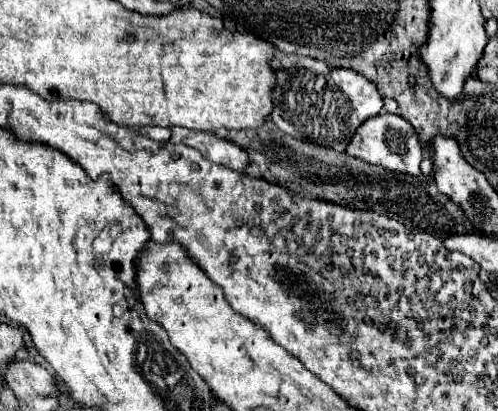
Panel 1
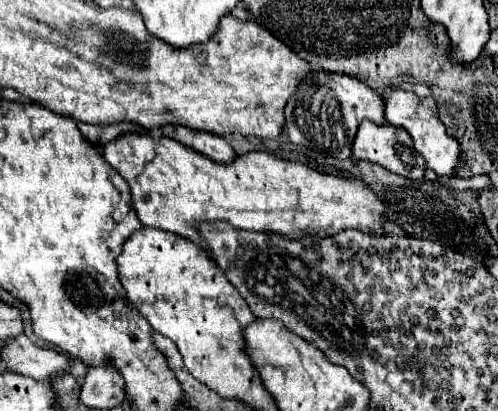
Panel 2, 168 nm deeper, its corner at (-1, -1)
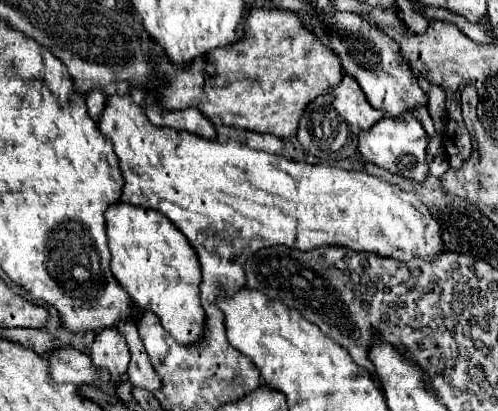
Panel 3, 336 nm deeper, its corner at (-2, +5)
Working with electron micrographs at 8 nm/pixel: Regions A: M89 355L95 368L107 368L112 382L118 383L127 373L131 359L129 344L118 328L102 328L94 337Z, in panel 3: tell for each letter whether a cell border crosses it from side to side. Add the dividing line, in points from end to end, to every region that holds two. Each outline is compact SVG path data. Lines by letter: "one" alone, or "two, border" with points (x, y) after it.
A: one

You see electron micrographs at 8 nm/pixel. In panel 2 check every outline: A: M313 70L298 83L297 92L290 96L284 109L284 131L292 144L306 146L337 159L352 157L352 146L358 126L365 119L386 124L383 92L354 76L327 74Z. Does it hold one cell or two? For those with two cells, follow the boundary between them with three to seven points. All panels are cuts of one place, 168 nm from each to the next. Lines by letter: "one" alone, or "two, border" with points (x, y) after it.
A: one

